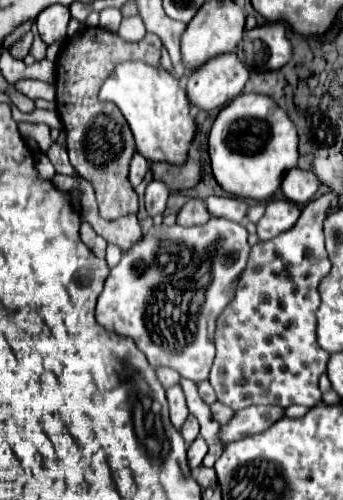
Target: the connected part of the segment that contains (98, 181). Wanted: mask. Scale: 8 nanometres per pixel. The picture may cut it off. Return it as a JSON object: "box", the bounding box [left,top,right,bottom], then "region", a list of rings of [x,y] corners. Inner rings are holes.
{"box":[56,28,162,220],"region":[[[86,28],[80,38],[72,38],[62,46],[56,60],[56,110],[60,114],[70,164],[74,170],[92,182],[100,216],[116,220],[128,212],[138,212],[138,194],[128,182],[128,166],[136,152],[132,130],[112,102],[100,102],[98,90],[116,64],[126,60],[144,60],[148,64],[160,62],[162,42],[148,34],[140,42],[124,42],[120,36],[104,28]]]}

